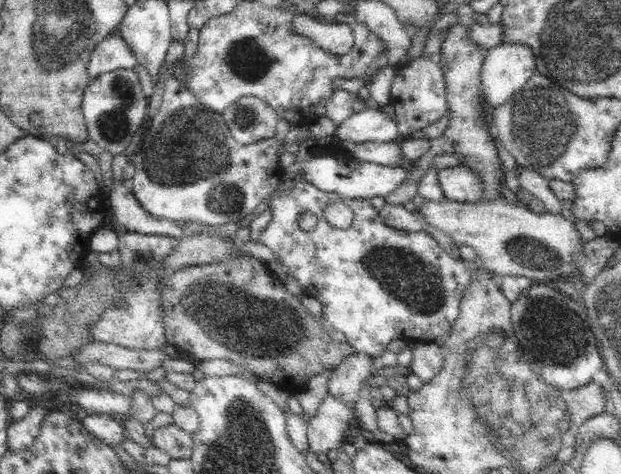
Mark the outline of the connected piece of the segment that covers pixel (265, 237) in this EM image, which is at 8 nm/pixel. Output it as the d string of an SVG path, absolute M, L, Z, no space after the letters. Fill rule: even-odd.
M297 180L293 188L291 188L287 194L277 193L271 202L268 203L267 209L271 210L271 221L267 224L265 230L261 232L258 242L265 244L275 255L279 255L279 259L283 261L282 268L284 268L284 272L287 275L293 276L293 278L301 283L305 294L316 298L322 304L322 312L324 318L327 320L326 326L335 331L343 332L347 342L352 346L355 352L364 352L366 355L377 357L388 350L387 344L389 344L391 340L395 340L395 338L413 341L435 341L439 337L446 339L448 334L452 331L453 323L456 322L456 318L460 314L460 298L462 297L462 292L472 279L472 276L480 269L477 261L466 261L463 258L461 258L461 260L455 260L452 256L449 256L449 253L447 253L444 248L441 248L435 238L427 232L408 232L407 230L397 230L389 227L381 218L379 211L371 205L370 199L350 199L337 196L336 193L323 192L305 180ZM336 201L347 204L354 214L353 223L349 228L345 228L345 230L331 226L327 219L325 219L325 208ZM303 212L311 212L311 214L317 216L317 224L315 224L311 232L305 232L305 230L301 230L301 226L299 226L297 216L303 214Z

